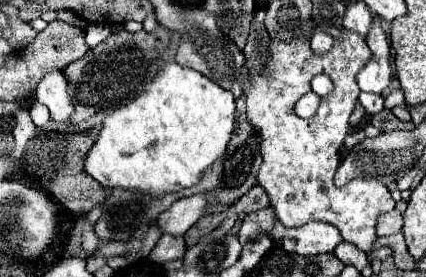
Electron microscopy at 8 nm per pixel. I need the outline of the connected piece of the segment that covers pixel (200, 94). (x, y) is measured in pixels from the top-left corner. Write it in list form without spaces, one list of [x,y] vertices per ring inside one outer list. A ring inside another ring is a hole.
[[[166,62],[138,96],[106,115],[94,146],[86,154],[86,172],[104,188],[142,190],[152,196],[190,188],[200,180],[200,174],[224,154],[234,130],[234,104],[236,100],[230,90],[220,88],[216,82],[188,66]]]

